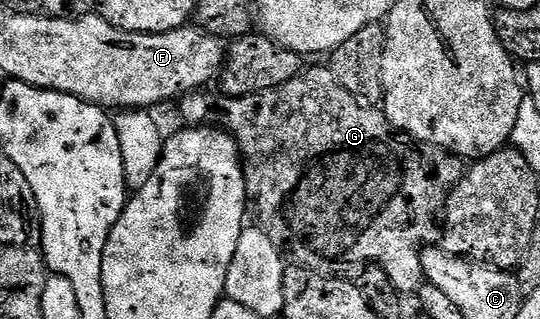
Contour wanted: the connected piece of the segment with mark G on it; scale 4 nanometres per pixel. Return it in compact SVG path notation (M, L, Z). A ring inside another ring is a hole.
M324 66L324 68L305 67L294 78L290 78L290 82L249 96L217 95L215 91L213 91L214 93L208 91L210 90L189 92L179 101L183 123L188 126L219 125L236 139L244 166L244 182L248 191L248 200L251 207L252 204L256 207L255 223L264 231L266 238L270 238L270 242L274 242L274 246L278 246L281 253L293 265L308 268L322 276L336 278L347 273L344 272L347 268L356 270L361 266L376 264L382 270L386 270L386 274L390 274L390 282L399 293L416 294L418 292L421 284L425 283L420 250L431 245L435 241L432 240L435 236L437 239L441 235L444 204L447 202L449 194L452 193L453 186L464 177L466 171L465 161L461 157L457 156L455 152L449 152L447 148L439 148L437 144L422 144L402 134L400 129L389 122L388 116L383 110L357 100L354 94L350 94L350 90L341 86L334 78L331 67L328 66Z

